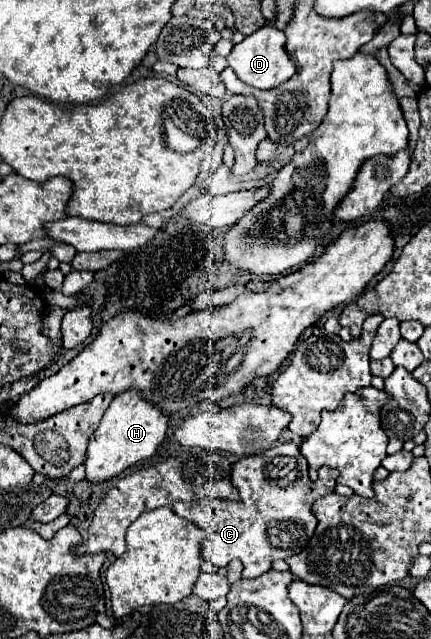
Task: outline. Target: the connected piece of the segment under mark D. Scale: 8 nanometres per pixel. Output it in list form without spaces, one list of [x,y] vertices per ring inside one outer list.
[[[265,24],[263,28],[245,36],[243,42],[235,44],[231,54],[227,56],[227,62],[235,70],[239,80],[243,80],[245,84],[249,84],[253,88],[263,88],[263,90],[275,88],[295,74],[295,64],[289,60],[287,52],[285,52],[285,34],[277,28],[273,28],[271,24]]]

